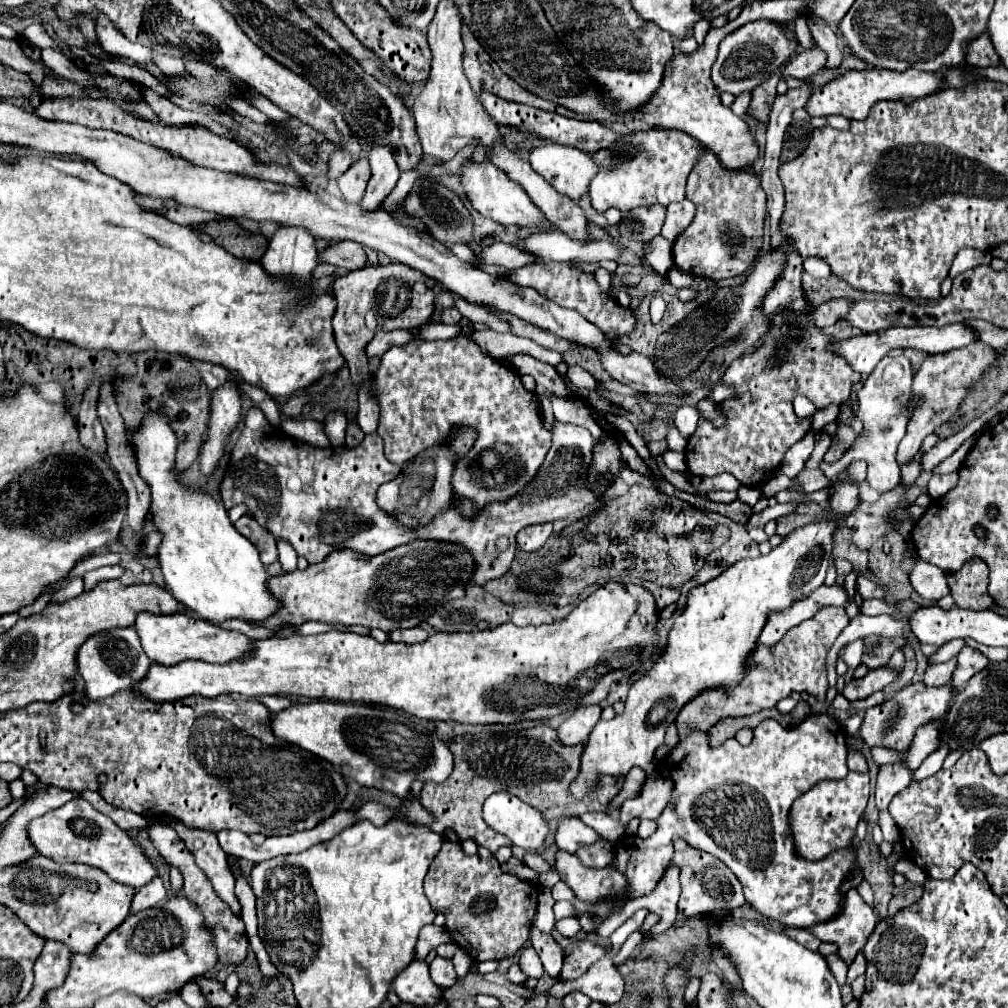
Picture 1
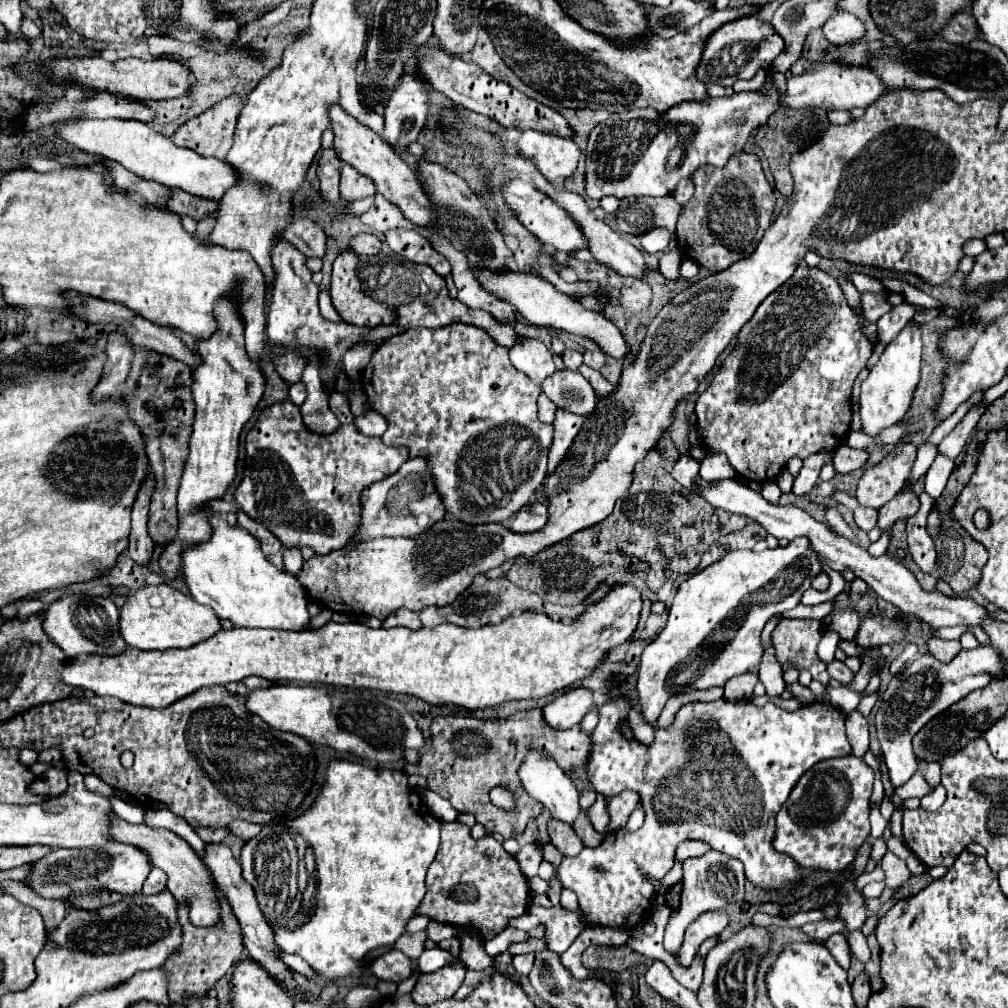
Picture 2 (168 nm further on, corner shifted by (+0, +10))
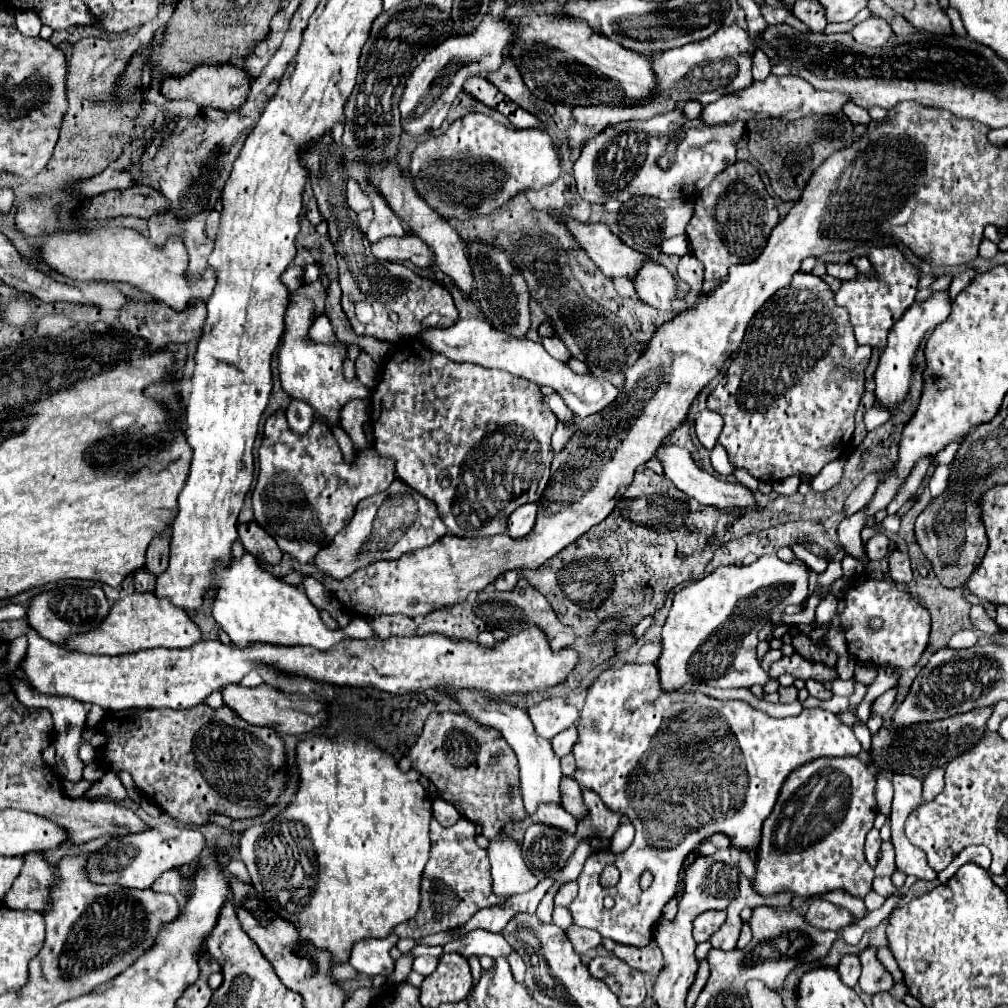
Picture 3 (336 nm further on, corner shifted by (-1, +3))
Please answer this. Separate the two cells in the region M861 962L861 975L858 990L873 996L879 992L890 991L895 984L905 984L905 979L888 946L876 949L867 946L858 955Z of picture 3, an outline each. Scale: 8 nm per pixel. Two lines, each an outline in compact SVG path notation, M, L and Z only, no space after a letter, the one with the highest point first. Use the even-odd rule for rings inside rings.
M867 946L858 955L861 962L861 975L857 984L858 990L873 996L879 992L890 991L895 980L885 965L877 957L875 946Z
M883 946L882 948L877 949L877 957L881 960L881 963L885 965L886 970L890 972L893 980L898 982L898 984L905 984L902 970L897 966L897 962L888 946Z

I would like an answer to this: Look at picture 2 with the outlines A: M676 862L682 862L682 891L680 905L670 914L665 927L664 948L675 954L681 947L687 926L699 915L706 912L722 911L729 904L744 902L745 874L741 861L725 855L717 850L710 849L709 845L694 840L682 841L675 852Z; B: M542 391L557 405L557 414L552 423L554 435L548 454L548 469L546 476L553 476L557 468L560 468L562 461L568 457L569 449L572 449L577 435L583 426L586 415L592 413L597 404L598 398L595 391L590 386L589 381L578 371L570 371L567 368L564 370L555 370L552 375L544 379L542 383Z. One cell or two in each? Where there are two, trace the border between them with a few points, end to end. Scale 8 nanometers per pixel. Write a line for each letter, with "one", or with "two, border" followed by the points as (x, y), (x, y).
A: two, border (709, 848), (703, 853), (690, 856), (682, 862)
B: two, border (558, 408), (565, 408), (579, 414), (583, 418)

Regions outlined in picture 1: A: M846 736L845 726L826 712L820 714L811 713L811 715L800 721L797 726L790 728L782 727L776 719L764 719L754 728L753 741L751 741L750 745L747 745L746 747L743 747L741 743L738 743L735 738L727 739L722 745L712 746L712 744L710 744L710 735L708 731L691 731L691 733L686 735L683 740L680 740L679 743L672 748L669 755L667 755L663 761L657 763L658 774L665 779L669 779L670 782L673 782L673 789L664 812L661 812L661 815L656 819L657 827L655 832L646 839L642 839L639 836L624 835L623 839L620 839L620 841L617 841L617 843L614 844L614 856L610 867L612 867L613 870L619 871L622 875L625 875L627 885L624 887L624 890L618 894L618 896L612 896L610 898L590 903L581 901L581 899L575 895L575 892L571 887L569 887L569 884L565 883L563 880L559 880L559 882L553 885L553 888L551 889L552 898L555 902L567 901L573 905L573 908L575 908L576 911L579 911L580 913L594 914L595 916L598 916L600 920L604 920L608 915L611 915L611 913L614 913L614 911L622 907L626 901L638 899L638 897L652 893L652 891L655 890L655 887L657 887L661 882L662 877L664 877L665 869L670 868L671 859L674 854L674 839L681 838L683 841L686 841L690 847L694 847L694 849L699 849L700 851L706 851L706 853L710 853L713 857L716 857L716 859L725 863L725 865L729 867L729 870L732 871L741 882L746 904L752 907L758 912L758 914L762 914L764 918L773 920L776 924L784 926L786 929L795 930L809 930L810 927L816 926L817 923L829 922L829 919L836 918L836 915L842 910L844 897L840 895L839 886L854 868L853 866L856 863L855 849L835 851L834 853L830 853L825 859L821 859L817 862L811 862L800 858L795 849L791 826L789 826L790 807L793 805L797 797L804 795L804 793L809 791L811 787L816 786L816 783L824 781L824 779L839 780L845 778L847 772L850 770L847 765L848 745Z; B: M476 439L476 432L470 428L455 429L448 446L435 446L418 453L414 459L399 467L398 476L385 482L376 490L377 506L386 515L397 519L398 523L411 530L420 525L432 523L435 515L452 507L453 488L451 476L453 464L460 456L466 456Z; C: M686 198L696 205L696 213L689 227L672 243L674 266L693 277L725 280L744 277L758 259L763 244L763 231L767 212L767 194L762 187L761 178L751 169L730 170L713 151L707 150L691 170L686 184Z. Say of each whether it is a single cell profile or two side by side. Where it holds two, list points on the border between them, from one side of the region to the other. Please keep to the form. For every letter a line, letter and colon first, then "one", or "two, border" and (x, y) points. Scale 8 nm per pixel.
A: one
B: one
C: one

